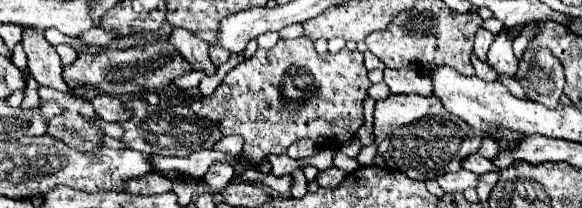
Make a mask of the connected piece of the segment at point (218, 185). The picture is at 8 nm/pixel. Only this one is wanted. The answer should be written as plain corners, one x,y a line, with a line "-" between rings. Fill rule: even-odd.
215,162
209,168
209,172
205,174
205,184
209,188
213,188
215,192
221,192
233,180
233,176
235,176
235,170
233,170
231,164
227,164
227,162

